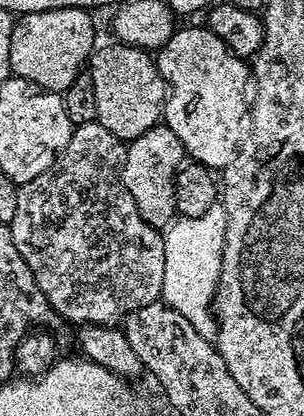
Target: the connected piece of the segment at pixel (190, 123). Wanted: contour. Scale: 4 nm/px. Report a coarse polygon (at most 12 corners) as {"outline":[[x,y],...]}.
{"outline":[[206,27],[154,60],[191,160],[238,157],[249,66]]}

